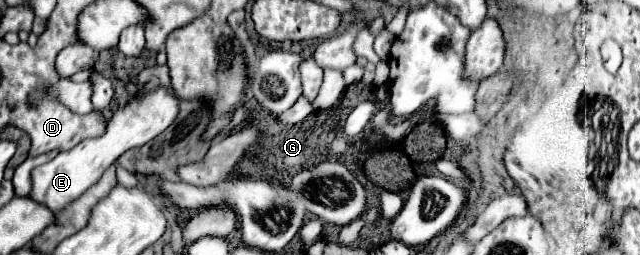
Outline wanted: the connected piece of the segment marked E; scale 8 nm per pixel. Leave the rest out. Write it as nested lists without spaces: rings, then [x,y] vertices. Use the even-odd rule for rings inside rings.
[[[157,87],[155,91],[147,95],[137,95],[125,103],[123,109],[115,111],[113,117],[107,121],[107,129],[99,137],[91,137],[75,145],[73,149],[59,153],[53,161],[37,167],[33,171],[33,191],[31,197],[39,203],[47,203],[49,209],[59,211],[73,203],[77,197],[81,197],[89,187],[93,187],[101,175],[129,149],[141,147],[161,135],[179,111],[179,97],[169,91],[167,87]]]

